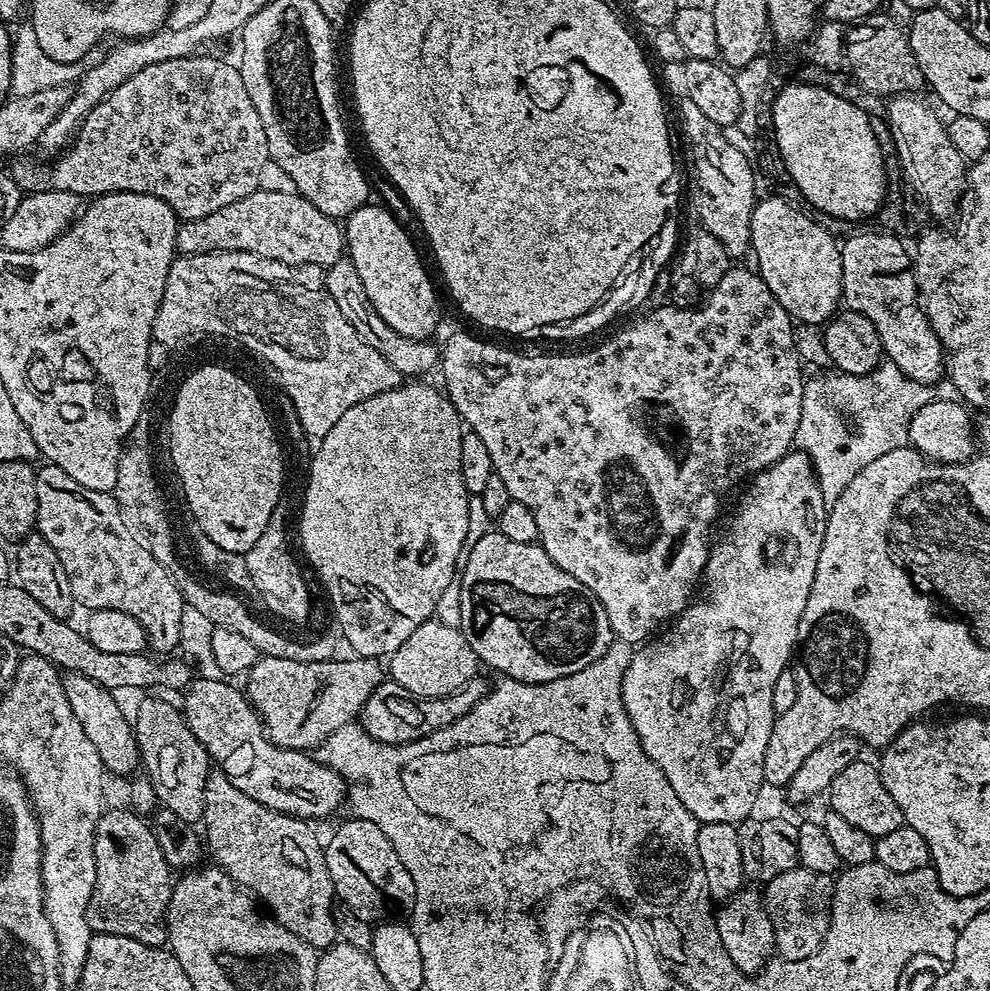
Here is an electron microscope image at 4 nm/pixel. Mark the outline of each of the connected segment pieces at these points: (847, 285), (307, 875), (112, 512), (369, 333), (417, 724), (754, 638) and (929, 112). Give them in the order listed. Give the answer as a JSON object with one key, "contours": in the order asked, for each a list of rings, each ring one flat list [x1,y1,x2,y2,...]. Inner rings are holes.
{"contours":[[[891,231,860,232,848,241,840,244,840,261,842,262,842,304,847,311,857,312,870,322,874,322,874,330,878,330,878,338,884,347,884,356,908,378,923,384,936,384,939,376,946,372,946,353,940,344,938,334,930,326,928,316,920,303,920,290,916,287,914,260,904,249,899,235]],[[209,771,204,791,202,821,202,840,206,845,207,855,209,852,216,859,213,860,215,867,221,868,235,884,239,884,245,892,255,897,265,909,272,908,268,909,272,919,286,926,286,930,298,934,298,938,305,940,310,947,323,950,337,943,336,917,332,908,332,879,330,870,326,870,322,840,316,837,316,832,312,829,315,827,309,821,270,810,262,806,262,802,254,802,251,794,232,784,235,784,233,777,227,776,225,772]],[[45,463,43,467,36,468,38,518,35,531,40,533,58,554,69,579,75,603,80,608,84,607,84,610,122,610,122,614,130,614,144,627,148,634,147,647,153,653,175,653,180,647,179,623,185,608,182,594,167,570,145,548,138,546,138,542,134,542,130,530,126,530,126,522,122,522,115,495,112,492,90,490,74,482,74,478,70,478,70,474,66,474,66,470,62,470,56,464]],[[347,254,327,265,325,272,328,273,324,276,324,284,322,283,323,291,334,298,334,302,338,302,338,310,342,310,342,314,346,314,346,322,350,322,354,330,358,330,362,342,366,342,366,346,374,346,374,350,378,350,378,354,382,354,382,358,386,358,386,362,390,362,390,366,394,366,401,377,424,378,431,368,437,367,442,352,437,345,436,348,432,345,431,339,411,340,382,322,378,310,374,310,374,306,366,298,366,286,362,286,362,278,358,278,358,270,354,270,354,262]],[[477,674,470,682,466,682,454,694,446,694,438,698,420,699,411,696,402,686,398,686,391,678,376,687,374,694,366,698,366,706,359,714,358,723,366,735,383,744,409,744,415,740,426,738,462,718,478,702,482,702,484,695,490,691,490,684]],[[789,450,780,460,751,477,748,486,740,505,736,508,736,513,732,516,732,521,728,524,728,529,717,540,715,537,711,541,702,577,702,591,675,620,671,621,667,630,661,631,655,638,649,639,633,651,620,683,620,697,642,750,646,752,650,762,657,764,662,774,666,774,666,782,674,786,674,794,678,794,682,806,686,806,686,810,690,810,690,814,694,814,694,818,700,824,726,822,738,825,740,821,748,818,750,806,757,797,759,787,764,784,762,762,766,758,766,742,770,742,770,730,778,715,772,705,774,682,777,681,778,674,789,667,788,659,791,656,793,659,797,651,798,622,802,618,802,610,806,610,806,598,810,598,810,586,814,586,818,550,822,550,822,538,828,521,828,508,816,481,812,459,802,451]],[[897,94,887,101,888,112,886,111,886,119,888,121,888,129,892,132,894,138,894,146,896,147,895,159,900,160,900,164,904,167,904,172,908,175,911,191,919,196,920,200,927,207,929,217,940,220,948,220,956,212,956,207,960,204,964,192,966,196,966,185,970,180,970,172,966,167,966,162,962,158,962,154,958,154,958,150,954,150,953,143,950,142,950,134,948,133,945,121,936,117,936,112,932,108,927,108,920,101,921,97,916,94]]]}

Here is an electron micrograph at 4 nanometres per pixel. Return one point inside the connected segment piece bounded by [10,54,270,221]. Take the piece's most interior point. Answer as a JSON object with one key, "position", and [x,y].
{"position":[185,131]}

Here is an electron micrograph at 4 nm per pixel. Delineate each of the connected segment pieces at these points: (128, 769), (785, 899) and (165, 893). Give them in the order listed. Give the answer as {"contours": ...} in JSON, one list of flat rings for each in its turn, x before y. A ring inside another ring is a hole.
{"contours":[[[64,672,62,683,66,692,66,702,70,702,70,710,74,710,74,718,82,725,82,731,90,742,94,742,94,750,98,750,98,758,102,758,105,773,128,778,140,764,140,751,136,745,136,733,131,719,124,717,120,704,113,693,98,682,86,678,86,674]],[[799,866,786,869,762,888,764,909,774,926,776,952,781,960,809,958,822,946,832,917,833,877,814,874]],[[124,806,111,808,100,813,96,827,96,877,94,894,90,894,88,925,93,933,118,934,155,948,167,945,166,917,172,897,173,869,164,861,155,831,143,817]]]}

